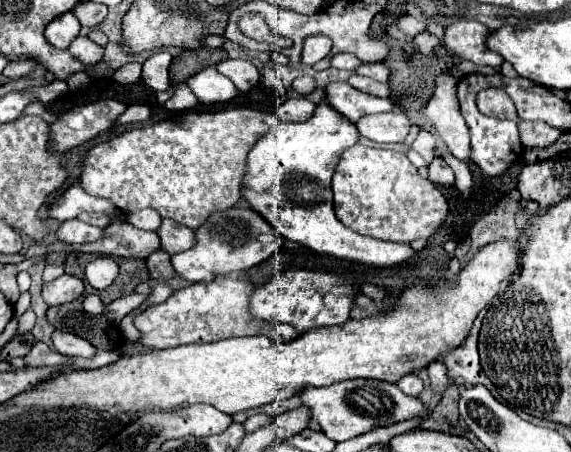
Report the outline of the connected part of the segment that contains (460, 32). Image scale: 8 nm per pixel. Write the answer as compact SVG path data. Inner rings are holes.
M458 20L446 26L442 40L446 48L458 54L462 60L470 60L474 64L486 64L486 66L500 66L504 58L498 58L494 50L486 50L488 36L490 30L484 24L476 20Z

